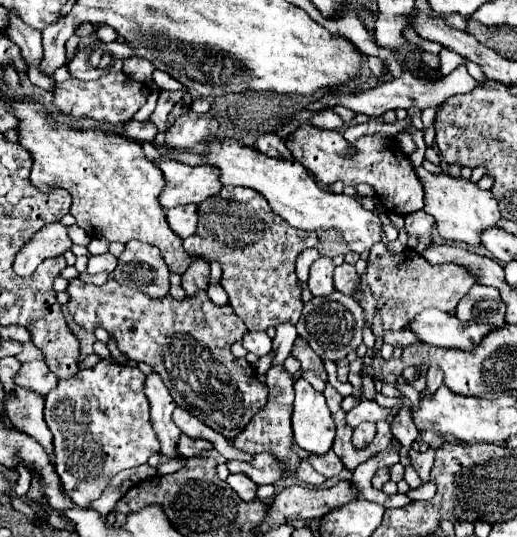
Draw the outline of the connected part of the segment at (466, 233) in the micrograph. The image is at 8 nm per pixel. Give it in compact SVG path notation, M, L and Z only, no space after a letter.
M417 167L415 171L425 189L425 211L435 217L439 235L447 241L461 241L469 247L481 247L483 231L497 227L497 221L501 219L495 197L461 177L453 179L449 175L433 175L423 167Z

